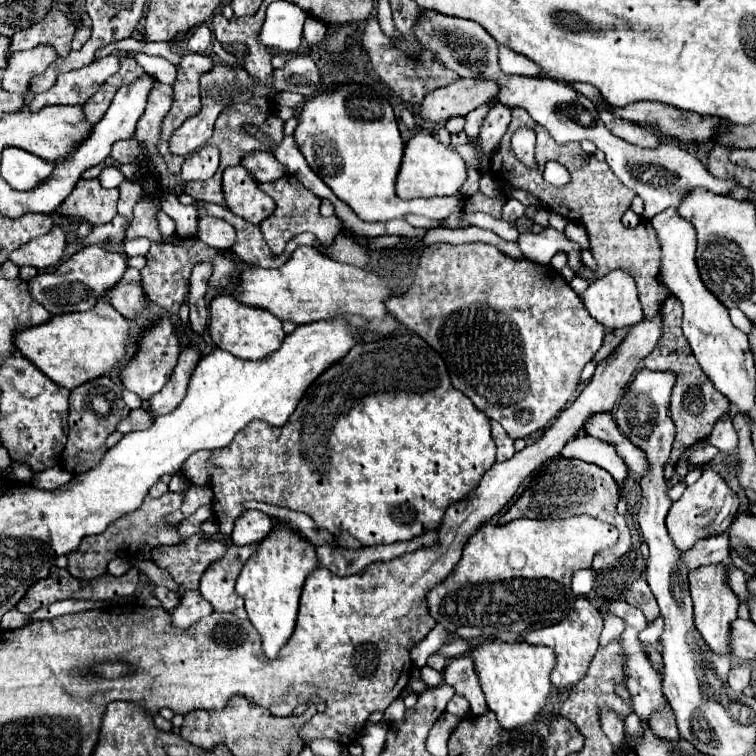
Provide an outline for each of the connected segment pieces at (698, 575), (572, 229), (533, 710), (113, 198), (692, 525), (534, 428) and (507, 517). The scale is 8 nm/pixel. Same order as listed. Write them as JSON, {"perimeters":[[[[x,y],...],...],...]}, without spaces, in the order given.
{"perimeters":[[[[711,564],[711,566],[701,566],[697,570],[689,570],[689,590],[695,606],[695,626],[709,644],[709,648],[717,654],[731,656],[729,650],[729,628],[731,622],[737,618],[737,608],[739,608],[739,598],[727,588],[727,564]]],[[[569,221],[565,230],[566,236],[573,242],[577,242],[584,250],[587,249],[590,245],[589,239],[586,233],[586,229],[580,223]]],[[[485,640],[469,652],[479,684],[483,688],[487,706],[495,712],[503,728],[511,730],[523,724],[529,724],[539,716],[547,702],[551,690],[549,674],[555,666],[555,652],[547,646],[531,646],[527,642],[503,642],[503,640]]],[[[99,178],[91,180],[79,180],[73,192],[65,198],[65,202],[59,206],[57,214],[69,218],[69,220],[85,220],[89,224],[105,224],[117,216],[117,198],[119,190],[107,190],[99,184]]],[[[705,468],[701,478],[693,486],[687,486],[683,496],[679,500],[675,500],[673,506],[669,508],[669,514],[665,520],[667,532],[669,532],[675,548],[685,552],[701,538],[719,536],[719,532],[727,532],[727,528],[731,526],[733,518],[739,512],[739,506],[741,506],[739,498],[731,492],[731,488],[723,482],[723,478],[717,472],[713,472],[711,468]]],[[[433,244],[419,258],[413,286],[405,296],[385,300],[389,312],[415,334],[423,336],[447,362],[457,390],[499,422],[517,440],[545,428],[575,398],[579,374],[603,344],[605,328],[591,318],[581,298],[551,266],[529,260],[513,260],[489,244]]],[[[555,458],[545,464],[543,472],[539,472],[533,478],[529,488],[525,488],[525,492],[517,498],[517,502],[499,518],[499,524],[507,524],[515,518],[527,518],[527,516],[549,520],[549,518],[567,518],[573,514],[589,514],[603,522],[613,522],[615,528],[619,530],[619,540],[613,548],[607,548],[607,550],[595,554],[593,568],[601,570],[601,568],[613,564],[615,560],[619,560],[631,548],[631,534],[625,524],[625,518],[617,512],[617,500],[619,500],[619,488],[607,470],[581,462],[581,460]]]]}

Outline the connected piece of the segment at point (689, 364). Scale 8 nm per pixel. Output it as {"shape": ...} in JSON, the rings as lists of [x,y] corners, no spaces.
{"shape":[[[671,294],[665,302],[663,302],[663,336],[659,340],[659,344],[655,346],[655,350],[645,358],[645,366],[649,370],[675,370],[677,372],[677,382],[673,386],[673,396],[671,396],[671,418],[675,422],[677,434],[675,434],[675,448],[673,448],[673,456],[665,466],[665,478],[671,480],[673,472],[675,472],[675,462],[677,462],[677,454],[679,448],[687,450],[689,446],[701,442],[703,438],[707,438],[715,426],[715,422],[727,412],[729,408],[729,400],[721,394],[715,392],[715,386],[711,384],[711,380],[707,380],[707,374],[699,368],[699,362],[695,360],[687,338],[681,332],[681,304],[679,300]]]}

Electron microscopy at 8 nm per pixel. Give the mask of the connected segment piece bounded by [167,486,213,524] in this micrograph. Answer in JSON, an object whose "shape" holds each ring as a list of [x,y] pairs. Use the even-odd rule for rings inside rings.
{"shape":[[[189,486],[183,494],[185,494],[183,506],[181,506],[175,514],[167,516],[167,520],[169,520],[171,524],[177,524],[177,522],[185,520],[185,518],[191,516],[199,506],[213,502],[213,492],[211,492],[209,486]]]}

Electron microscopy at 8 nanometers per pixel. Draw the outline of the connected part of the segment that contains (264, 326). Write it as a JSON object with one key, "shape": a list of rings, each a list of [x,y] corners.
{"shape":[[[223,294],[209,304],[209,336],[217,348],[231,352],[237,358],[265,358],[281,346],[285,332],[283,324],[271,312],[243,306],[233,296]]]}

